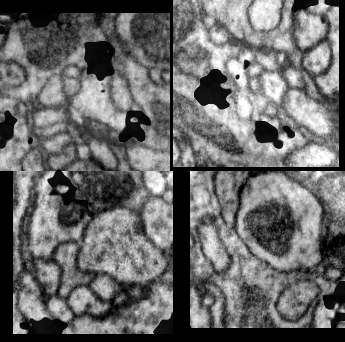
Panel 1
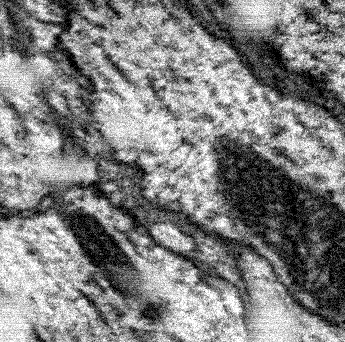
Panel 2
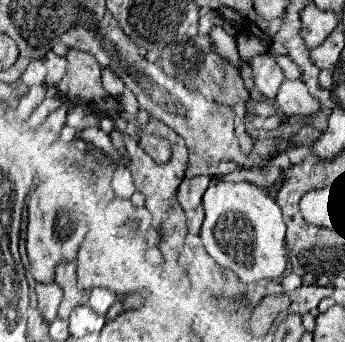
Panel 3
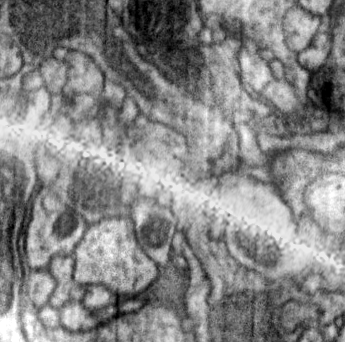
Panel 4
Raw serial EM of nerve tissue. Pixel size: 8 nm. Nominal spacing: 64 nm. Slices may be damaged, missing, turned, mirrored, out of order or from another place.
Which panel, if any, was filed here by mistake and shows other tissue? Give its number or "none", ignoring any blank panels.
2

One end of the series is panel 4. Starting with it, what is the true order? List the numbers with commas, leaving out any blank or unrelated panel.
4, 3, 1

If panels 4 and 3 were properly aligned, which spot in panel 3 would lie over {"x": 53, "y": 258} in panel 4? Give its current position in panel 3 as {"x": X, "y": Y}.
{"x": 56, "y": 267}

